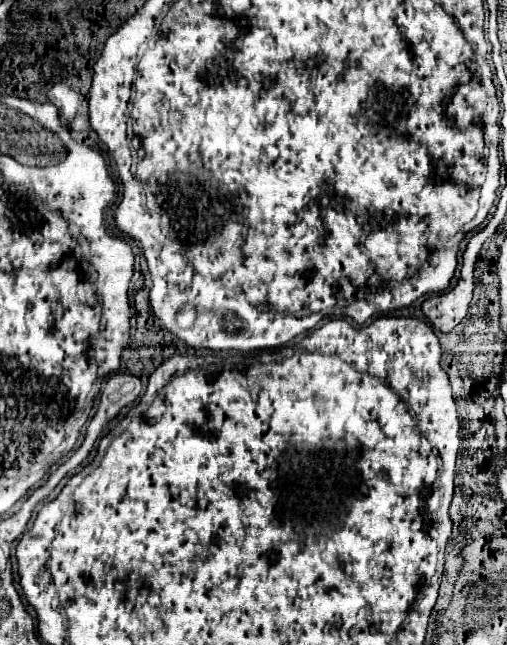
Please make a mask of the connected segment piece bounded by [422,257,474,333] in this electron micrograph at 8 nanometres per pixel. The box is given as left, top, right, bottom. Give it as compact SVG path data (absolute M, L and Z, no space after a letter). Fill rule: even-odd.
M462 257L462 269L456 287L452 287L446 295L430 297L422 303L424 315L438 331L448 333L466 317L474 289L472 273L474 273L474 265L470 265L470 277L466 277L466 257ZM466 281L470 281L470 285L466 285Z

